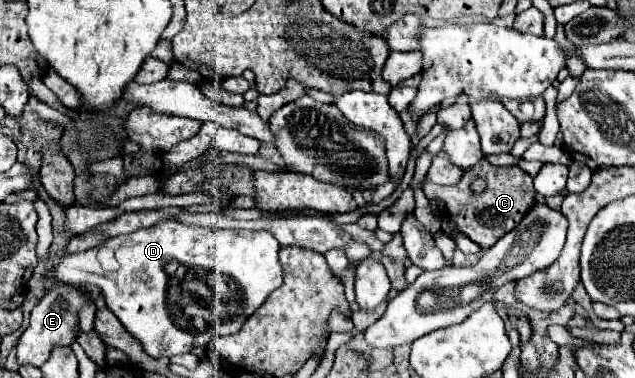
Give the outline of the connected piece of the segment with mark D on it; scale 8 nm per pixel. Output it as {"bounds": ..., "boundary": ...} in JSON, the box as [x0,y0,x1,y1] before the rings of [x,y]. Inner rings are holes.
{"bounds":[48,220,282,358],"boundary":[[[174,220],[160,222],[158,226],[142,228],[130,234],[122,234],[102,242],[100,246],[68,254],[54,272],[48,272],[50,278],[62,280],[66,284],[94,284],[102,290],[106,306],[116,314],[122,326],[142,344],[142,348],[153,358],[186,354],[192,346],[206,348],[206,344],[218,334],[234,334],[242,328],[242,322],[254,314],[264,300],[282,284],[282,266],[276,260],[280,250],[278,240],[272,232],[260,230],[210,230],[200,226],[184,226]],[[106,250],[106,260],[110,268],[102,268],[100,252]],[[210,268],[222,276],[228,276],[238,292],[242,294],[244,304],[210,304]]]}

